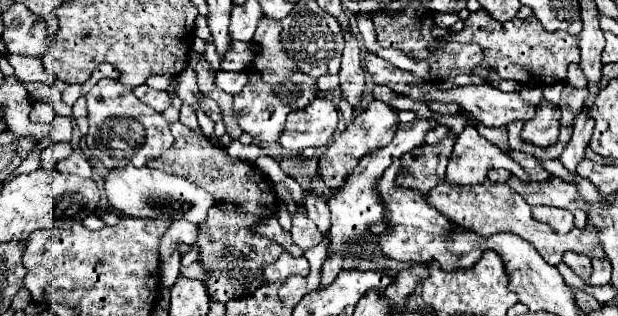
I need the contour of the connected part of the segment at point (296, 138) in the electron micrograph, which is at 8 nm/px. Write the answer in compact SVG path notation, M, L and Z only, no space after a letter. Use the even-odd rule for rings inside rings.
M313 99L309 107L289 115L279 143L285 149L301 151L305 147L323 147L333 139L337 127L337 107L329 99Z

